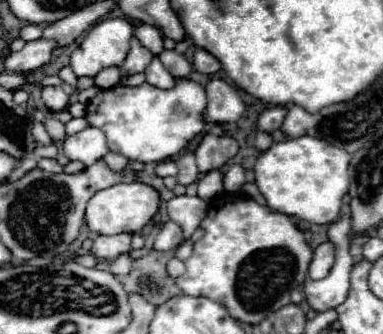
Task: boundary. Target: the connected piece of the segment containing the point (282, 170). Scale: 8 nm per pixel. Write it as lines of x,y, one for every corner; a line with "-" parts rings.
303,136
275,142
255,164
255,184
273,212
297,216
309,224
331,224
339,216
341,200
349,188
351,156
319,138

